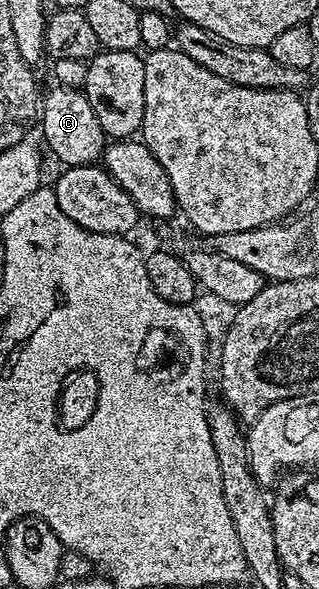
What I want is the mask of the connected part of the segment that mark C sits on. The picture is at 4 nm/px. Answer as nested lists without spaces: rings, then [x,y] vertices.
[[[54,87],[42,94],[41,125],[43,121],[43,141],[47,144],[46,152],[60,161],[60,166],[93,165],[102,158],[103,150],[109,144],[109,138],[103,132],[101,123],[97,123],[97,115],[93,115],[93,107],[89,99],[78,88]]]

